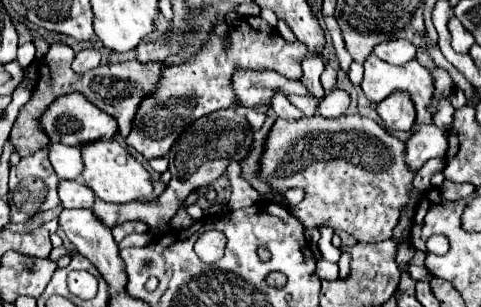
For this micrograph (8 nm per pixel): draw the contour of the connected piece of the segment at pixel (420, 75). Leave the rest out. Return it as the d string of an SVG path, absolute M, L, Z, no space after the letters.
M370 54L370 58L366 58L366 62L364 62L364 78L362 78L360 88L364 90L366 98L370 98L372 102L380 102L380 100L384 100L388 94L392 94L392 92L396 92L396 90L406 90L406 92L410 92L410 96L412 96L412 100L414 100L414 106L416 106L416 112L418 112L416 126L418 126L420 122L432 122L430 112L426 110L426 106L428 106L428 102L430 102L430 98L432 98L432 94L434 94L432 76L430 76L430 72L428 72L424 66L420 66L416 60L410 60L410 62L404 64L404 66L390 66L388 62L382 62L378 56Z

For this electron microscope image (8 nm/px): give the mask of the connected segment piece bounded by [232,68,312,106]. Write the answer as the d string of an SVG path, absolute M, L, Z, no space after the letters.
M234 70L232 90L238 98L238 106L256 106L256 104L270 104L274 90L282 90L284 94L300 94L312 96L304 90L302 82L288 80L278 72L256 72L256 70Z

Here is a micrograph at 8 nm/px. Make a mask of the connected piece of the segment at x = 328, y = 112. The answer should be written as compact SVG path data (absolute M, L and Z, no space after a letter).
M334 88L318 104L318 114L326 118L336 118L342 116L348 110L348 106L350 106L350 94L344 88Z

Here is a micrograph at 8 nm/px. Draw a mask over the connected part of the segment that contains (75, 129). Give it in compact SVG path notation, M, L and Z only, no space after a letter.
M72 92L72 94L64 94L64 98L56 98L48 108L46 114L42 114L42 118L38 118L38 126L42 126L46 130L46 136L50 138L50 142L62 142L68 146L80 146L80 144L88 144L94 140L110 140L118 126L116 120L110 118L106 112L98 110L84 94Z

